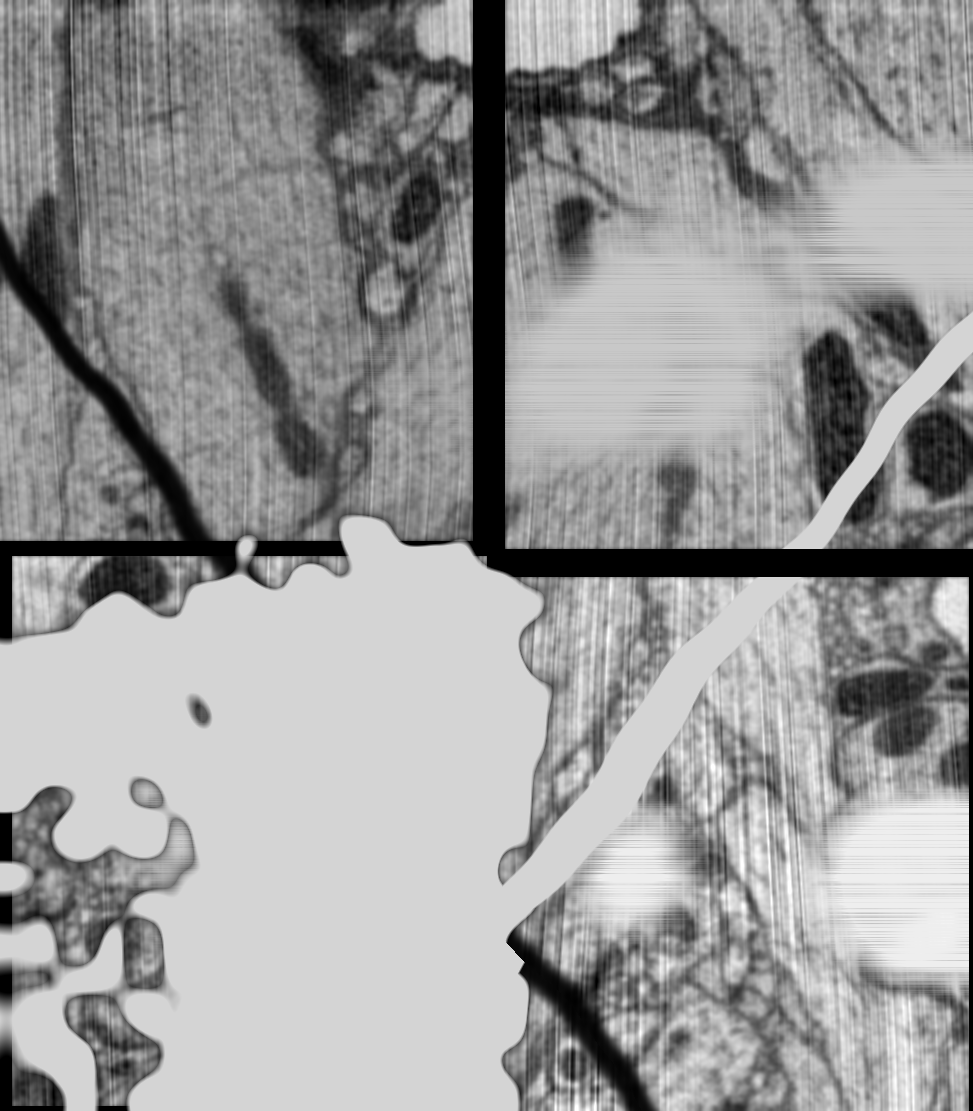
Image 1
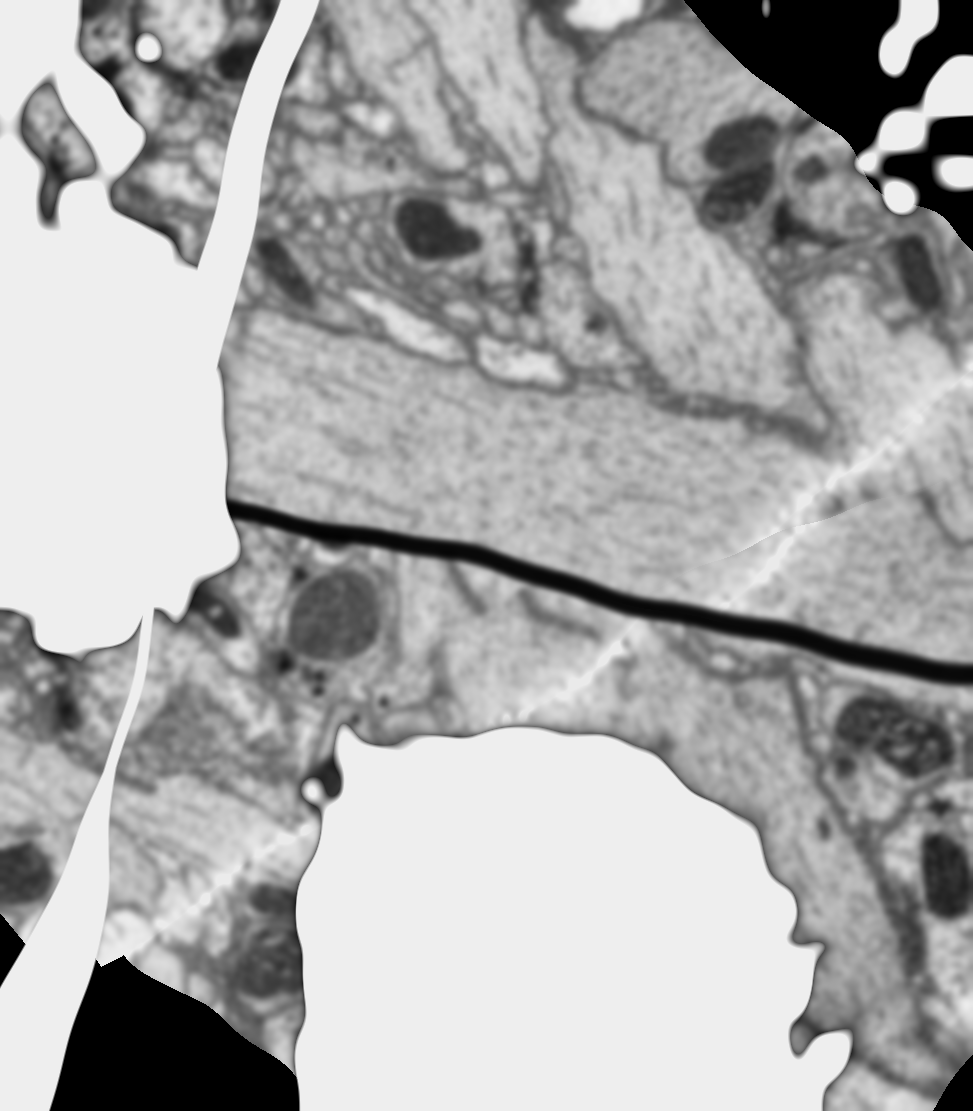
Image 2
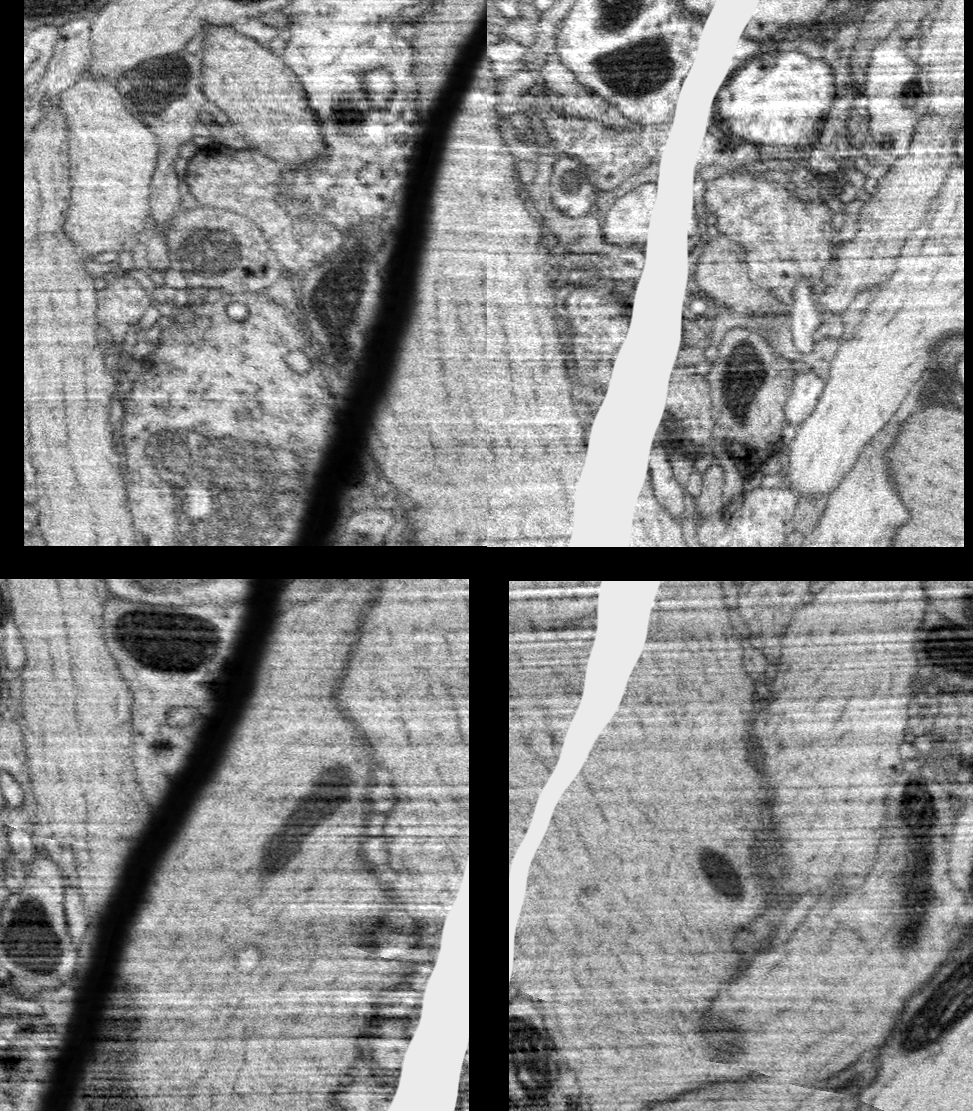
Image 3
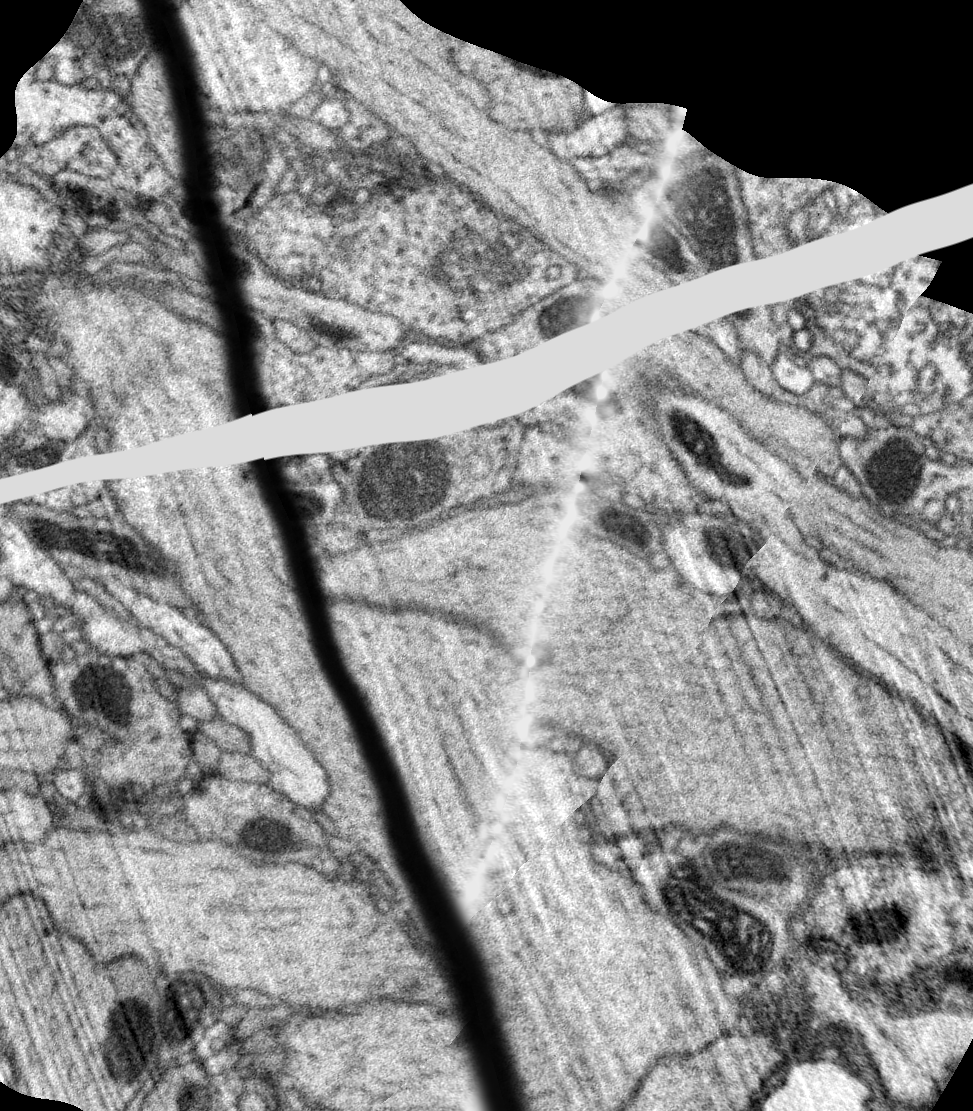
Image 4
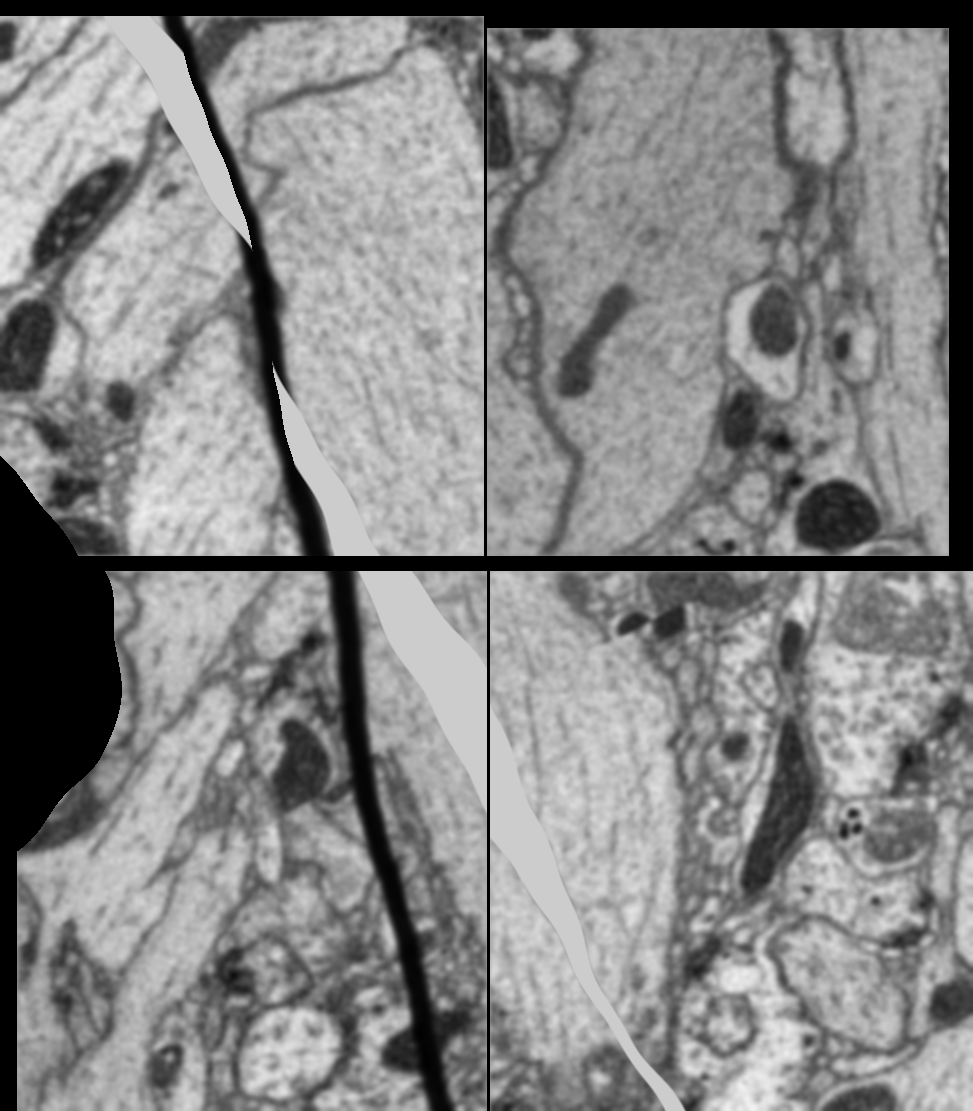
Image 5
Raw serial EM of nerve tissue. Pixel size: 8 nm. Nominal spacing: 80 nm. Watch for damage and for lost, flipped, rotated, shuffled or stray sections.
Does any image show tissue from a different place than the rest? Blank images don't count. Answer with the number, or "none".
none

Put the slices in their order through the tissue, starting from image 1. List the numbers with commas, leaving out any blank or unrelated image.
1, 3, 5, 2, 4

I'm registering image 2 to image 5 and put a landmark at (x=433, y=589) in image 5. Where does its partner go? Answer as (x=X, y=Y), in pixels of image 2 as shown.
(x=478, y=451)

